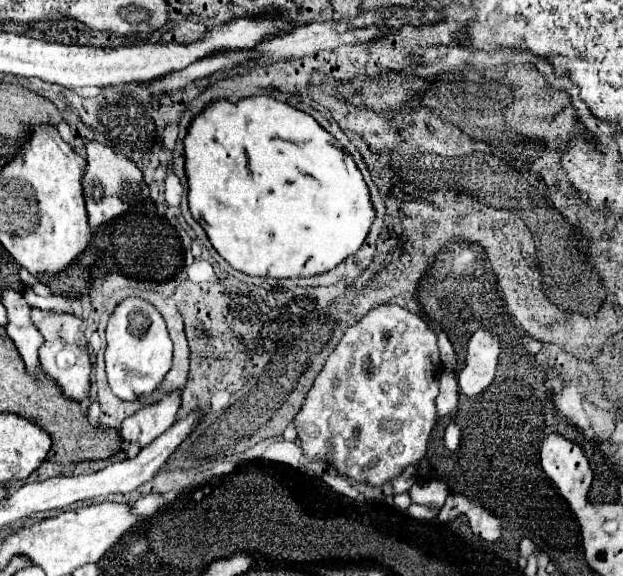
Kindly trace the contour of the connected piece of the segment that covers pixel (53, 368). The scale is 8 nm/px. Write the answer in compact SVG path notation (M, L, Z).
M31 309L31 321L45 337L45 343L39 355L45 375L57 383L57 387L67 399L83 403L83 399L89 397L89 389L91 389L91 381L89 381L91 359L87 353L87 339L83 335L83 319L75 315L57 315L41 309Z

